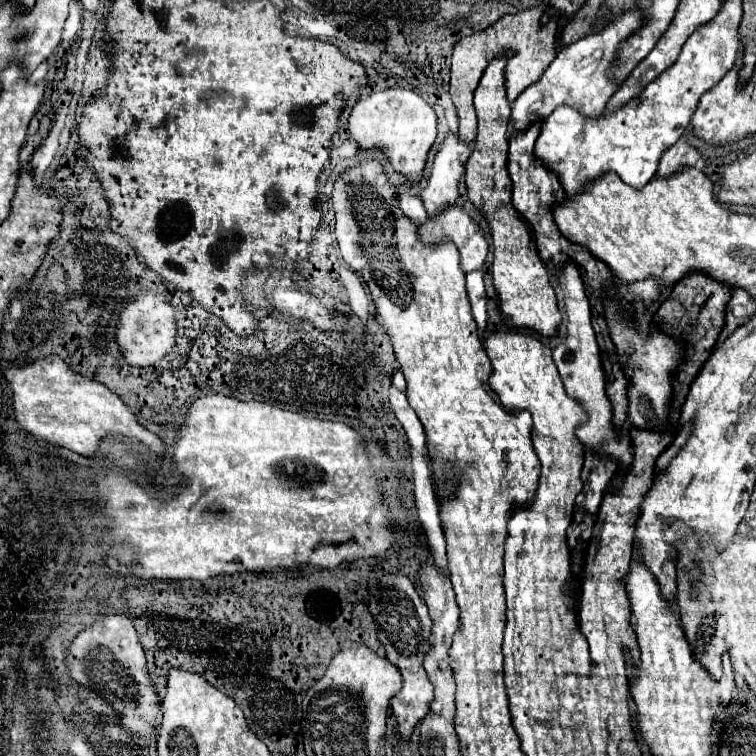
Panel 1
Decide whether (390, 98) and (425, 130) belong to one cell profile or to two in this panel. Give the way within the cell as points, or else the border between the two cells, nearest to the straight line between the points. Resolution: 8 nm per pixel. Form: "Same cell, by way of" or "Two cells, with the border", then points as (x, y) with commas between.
Same cell, by way of (414, 106)

